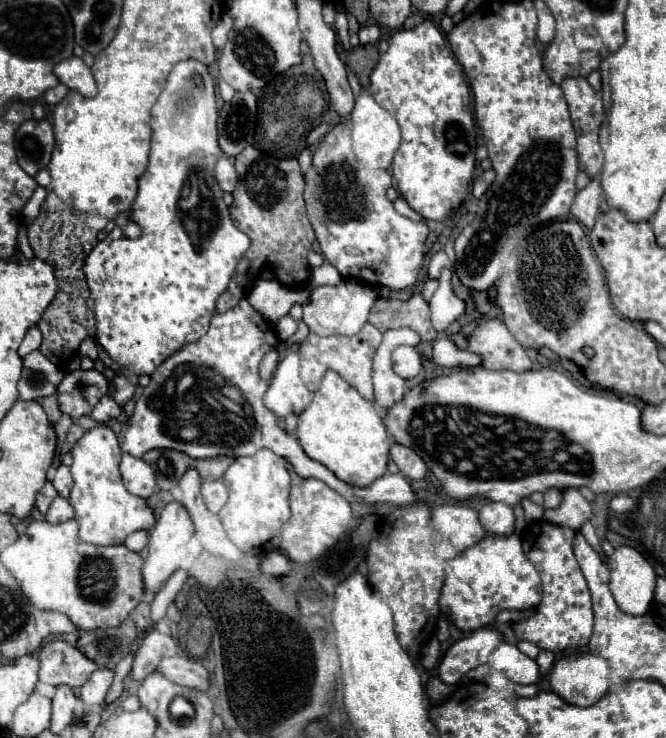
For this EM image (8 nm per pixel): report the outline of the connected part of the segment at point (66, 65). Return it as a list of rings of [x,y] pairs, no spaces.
[[[69,57],[69,59],[61,61],[59,65],[55,65],[53,71],[63,85],[81,93],[83,97],[95,97],[97,95],[97,85],[95,85],[93,73],[79,57]]]

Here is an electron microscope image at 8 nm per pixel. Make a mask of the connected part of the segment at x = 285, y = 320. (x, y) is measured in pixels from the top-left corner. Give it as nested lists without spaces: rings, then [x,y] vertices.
[[[289,315],[281,317],[277,323],[275,323],[275,333],[277,337],[283,341],[283,339],[289,339],[293,333],[297,331],[297,321],[293,321]]]

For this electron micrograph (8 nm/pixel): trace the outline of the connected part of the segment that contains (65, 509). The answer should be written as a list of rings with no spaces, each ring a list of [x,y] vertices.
[[[55,497],[55,501],[51,503],[45,519],[49,523],[59,523],[59,521],[73,519],[73,507],[71,507],[71,503],[67,499],[63,499],[63,497]]]

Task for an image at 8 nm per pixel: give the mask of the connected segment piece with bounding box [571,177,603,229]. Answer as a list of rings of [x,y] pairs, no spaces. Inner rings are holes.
[[[597,177],[585,189],[577,191],[577,197],[571,205],[571,215],[575,215],[587,229],[591,229],[595,225],[601,195],[603,195],[603,187],[601,187],[601,179]]]

